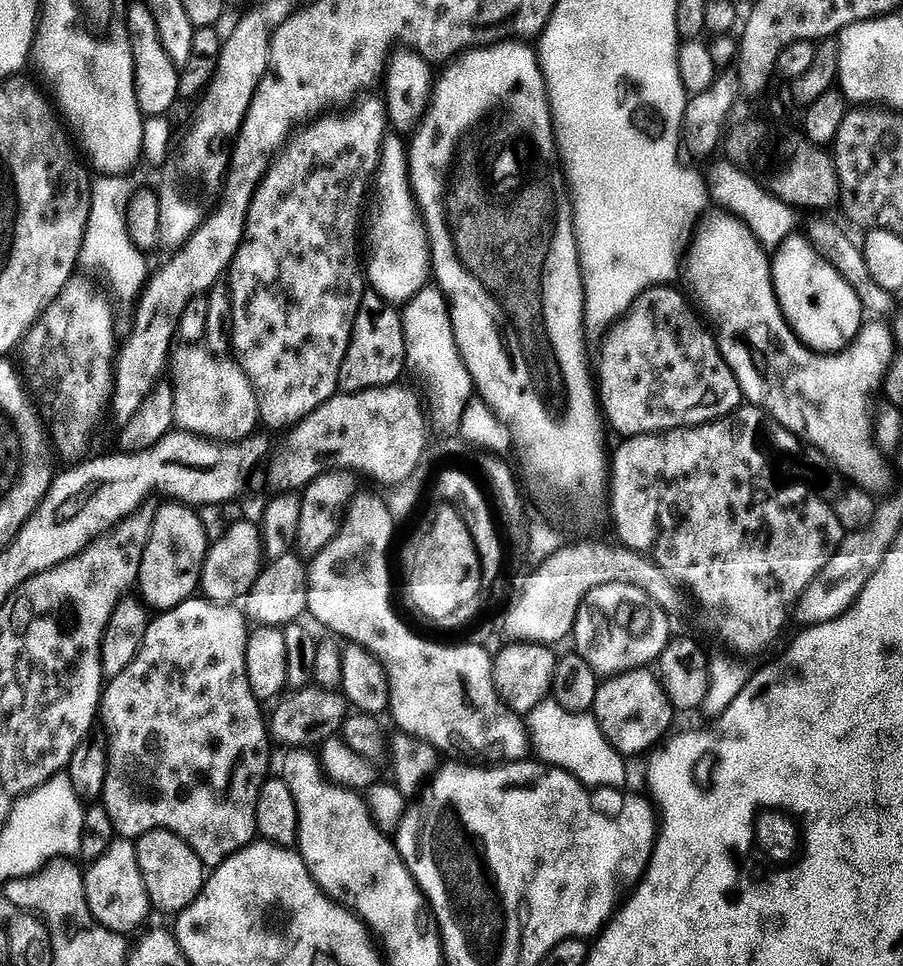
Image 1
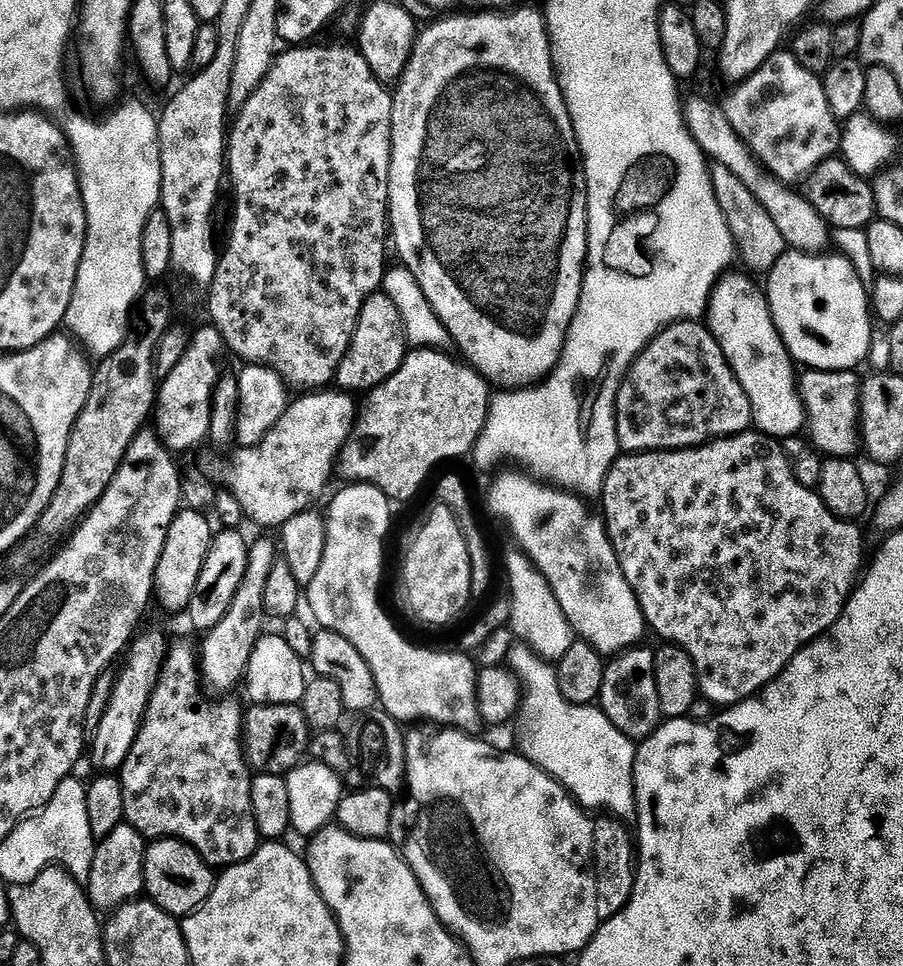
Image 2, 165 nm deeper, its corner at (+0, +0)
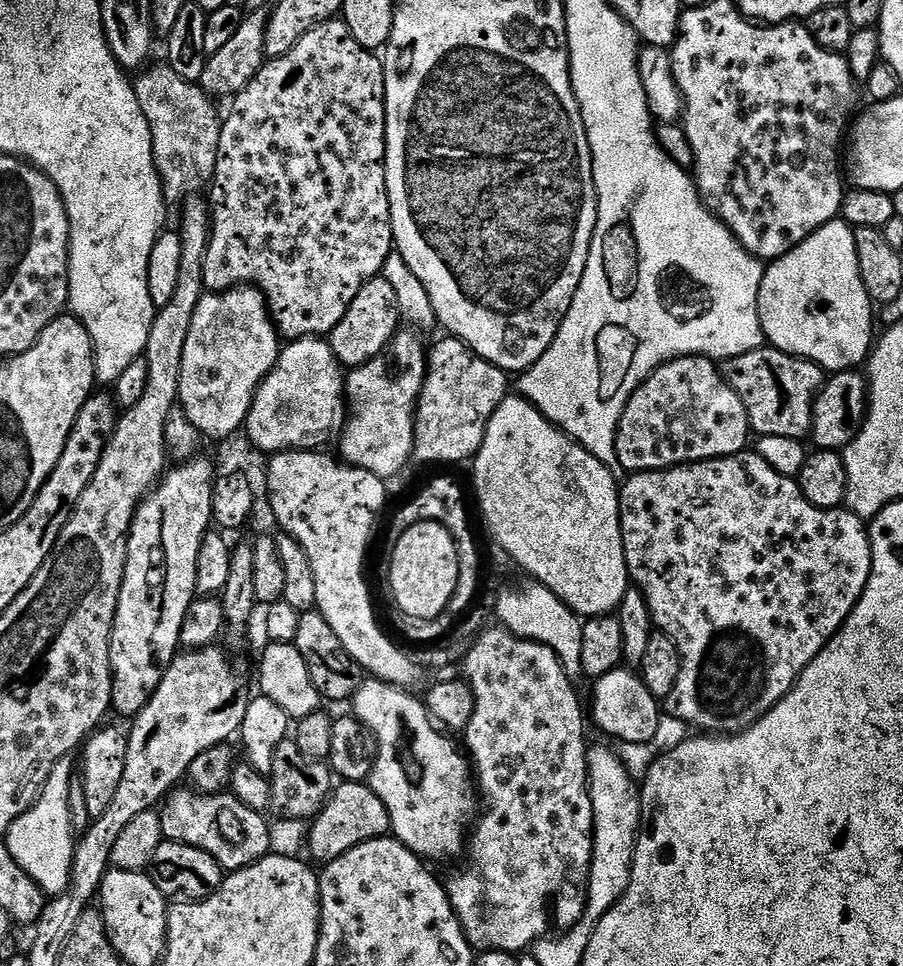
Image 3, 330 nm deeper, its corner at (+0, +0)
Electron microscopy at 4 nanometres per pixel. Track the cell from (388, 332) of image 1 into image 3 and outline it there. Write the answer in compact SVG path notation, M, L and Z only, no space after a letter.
M377 278L364 286L358 298L354 300L346 312L346 318L330 333L332 352L336 360L348 370L360 370L371 360L389 351L390 345L402 328L402 315L398 302L398 294L385 278Z

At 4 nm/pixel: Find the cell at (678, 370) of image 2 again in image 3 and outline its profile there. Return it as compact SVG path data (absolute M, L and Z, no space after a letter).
M678 356L675 360L668 360L665 364L661 364L659 368L654 369L632 391L632 396L624 407L620 426L616 430L616 462L621 469L625 468L625 473L659 472L662 468L675 468L677 464L696 464L700 460L717 460L719 456L737 456L739 452L745 451L749 447L748 436L750 437L750 429L748 427L746 406L738 393L732 389L732 385L728 383L725 373L721 369L719 372L716 367L718 367L717 361L711 356Z

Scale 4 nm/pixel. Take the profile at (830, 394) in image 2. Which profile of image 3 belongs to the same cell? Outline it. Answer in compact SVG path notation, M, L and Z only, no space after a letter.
M761 346L731 361L726 368L726 379L742 398L748 414L748 427L757 437L777 435L803 441L811 433L812 405L826 379L824 369L813 360Z

